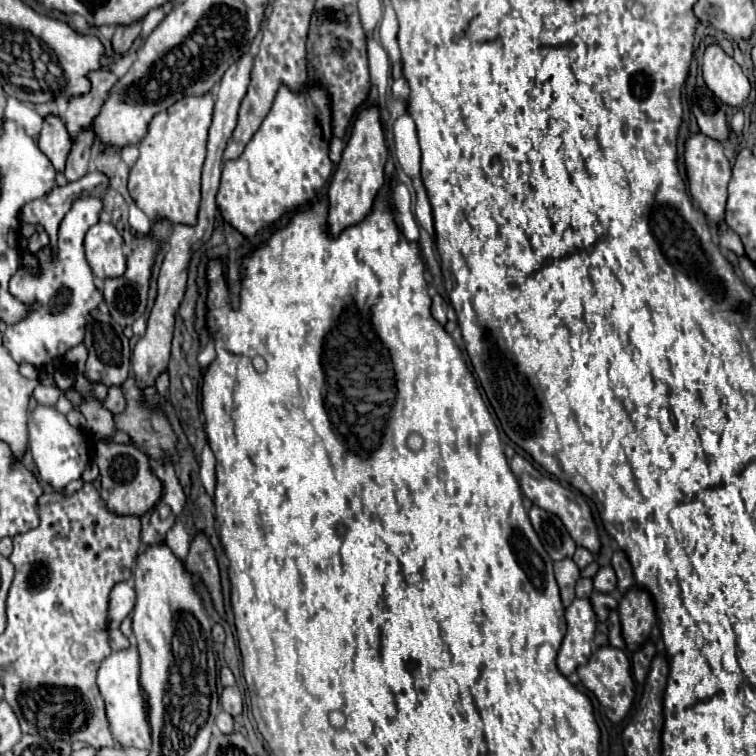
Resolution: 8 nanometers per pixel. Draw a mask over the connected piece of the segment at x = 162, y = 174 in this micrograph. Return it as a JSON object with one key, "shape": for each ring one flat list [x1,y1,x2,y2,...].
{"shape":[[208,91,200,97,182,97,166,111,152,117,148,131,140,141,140,157,130,169,128,179,128,189,134,203,148,215,152,223,164,217,172,223,196,223,200,203,200,173,206,159,212,109,214,97]]}

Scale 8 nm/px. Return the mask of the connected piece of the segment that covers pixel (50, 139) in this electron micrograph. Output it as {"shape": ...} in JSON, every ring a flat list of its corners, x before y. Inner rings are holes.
{"shape":[[50,115,44,119,44,129,38,137,38,147,52,161,56,171,64,171,64,163,70,151,70,135,60,117]]}

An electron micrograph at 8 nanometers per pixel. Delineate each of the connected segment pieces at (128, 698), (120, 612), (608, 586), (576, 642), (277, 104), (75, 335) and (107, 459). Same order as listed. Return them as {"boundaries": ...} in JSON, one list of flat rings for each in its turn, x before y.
{"boundaries":[[[130,645,128,649,112,651,102,661,98,669,98,687,106,703,106,717,110,721,114,739,122,747,150,749,152,733,150,733,150,721,148,721,148,699,144,697,144,691,140,687,140,661,138,661,136,645]],[[116,583,110,591,110,607,108,607,108,621,110,621,110,629,118,629,120,623,130,615,130,611,134,609,136,597,134,597,134,589,130,583]],[[600,567,592,581,598,593,612,593,616,589,616,573,612,567]],[[574,599,566,609,568,631,558,651,558,669,564,677,576,671,580,661,588,661,592,653,592,639,596,629,596,617,588,599]],[[308,83,300,91,282,85,270,113,246,145,244,153,234,161,226,161,222,167,220,189,216,195,222,217,238,233,252,237,262,227,278,221,284,211,310,203,326,187,332,175,332,161,328,159,330,139,330,93,314,83]],[[88,195,76,199,72,209,60,223,58,255,50,257,50,249,46,247,38,253,42,261,40,275,30,275,26,269,20,267,18,273,10,279,10,293,14,297,24,303,38,301,42,305,42,311,30,313,24,321,10,325,4,333,4,347,10,351,16,363,32,363,36,367,42,367,46,363,64,361,64,353,70,347,82,343,86,315,94,311,102,301,102,293,94,287,92,269,84,255,86,231,100,221,100,211,102,201,98,197]],[[100,441,96,443,94,449,94,461,100,467,100,475,102,475,100,493,110,511,118,515,144,515,160,499,162,493,160,479,152,473,150,459,138,447]]]}

